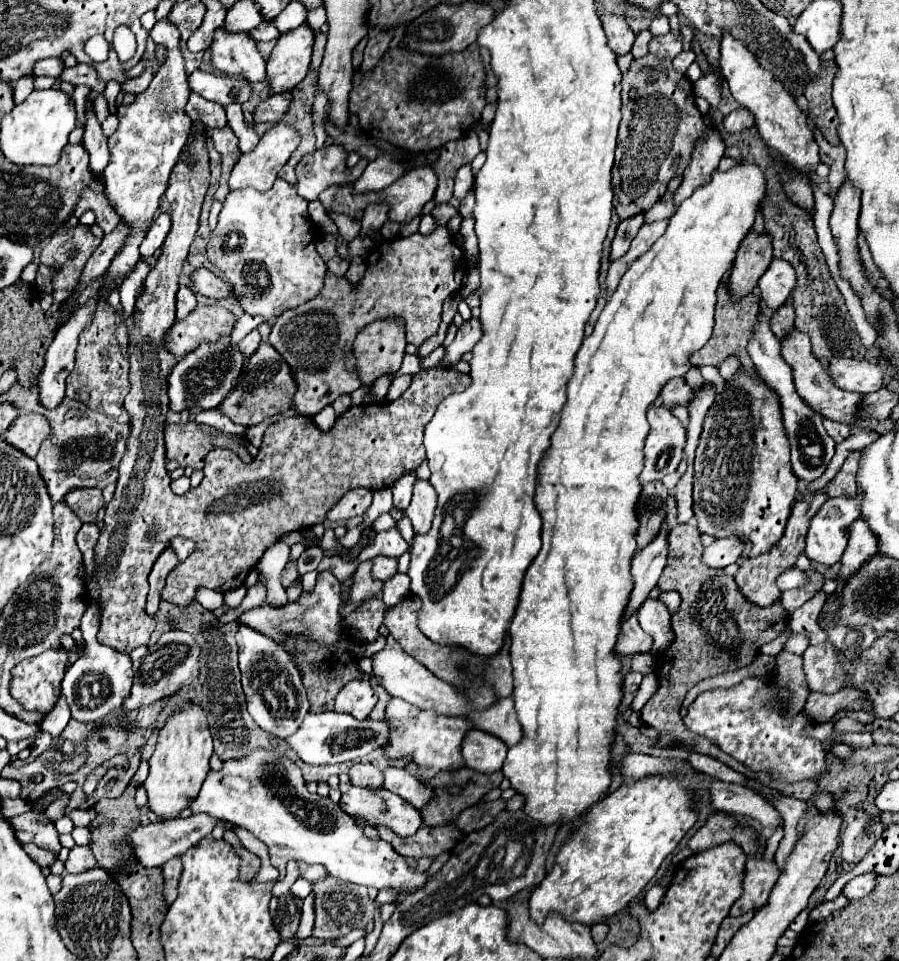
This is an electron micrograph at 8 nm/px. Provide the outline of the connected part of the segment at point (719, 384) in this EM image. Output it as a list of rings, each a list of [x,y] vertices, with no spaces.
[[[711,365],[698,366],[703,378],[714,385],[716,389],[723,388],[726,380],[721,377],[717,367]]]

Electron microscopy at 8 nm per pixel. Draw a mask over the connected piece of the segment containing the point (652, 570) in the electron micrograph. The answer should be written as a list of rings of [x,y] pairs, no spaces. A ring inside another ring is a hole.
[[[662,524],[658,536],[636,556],[632,558],[632,576],[634,576],[634,588],[630,592],[630,600],[626,606],[626,612],[622,616],[622,622],[626,622],[636,610],[646,602],[650,590],[658,584],[658,578],[666,566],[666,556],[668,556],[668,528]]]

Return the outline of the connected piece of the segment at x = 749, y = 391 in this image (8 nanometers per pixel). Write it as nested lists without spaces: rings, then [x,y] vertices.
[[[736,374],[728,380],[726,388],[716,396],[716,402],[708,410],[704,420],[704,430],[700,436],[700,444],[696,448],[694,460],[694,516],[700,532],[710,534],[714,538],[728,538],[736,534],[744,540],[742,558],[760,556],[784,534],[784,526],[790,518],[792,504],[796,502],[796,476],[790,468],[790,442],[786,430],[782,426],[780,402],[776,394],[762,382],[760,376]]]

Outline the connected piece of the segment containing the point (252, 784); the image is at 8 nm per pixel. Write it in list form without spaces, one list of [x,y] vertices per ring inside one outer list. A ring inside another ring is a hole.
[[[260,748],[248,756],[224,760],[222,770],[218,770],[218,772],[210,770],[208,772],[208,776],[200,788],[200,794],[196,798],[192,798],[192,802],[188,802],[188,808],[194,814],[206,812],[218,820],[232,822],[232,824],[242,826],[248,832],[252,832],[258,840],[262,840],[268,846],[272,866],[276,866],[278,870],[290,858],[292,860],[304,860],[308,864],[326,866],[326,870],[332,876],[336,876],[344,882],[374,886],[378,890],[394,888],[396,892],[412,892],[428,880],[428,874],[412,872],[408,868],[404,856],[396,854],[396,850],[392,850],[392,846],[388,846],[388,842],[366,838],[362,834],[362,830],[354,824],[354,820],[340,806],[334,806],[330,802],[330,798],[320,798],[318,794],[310,794],[306,790],[306,782],[302,778],[300,768],[296,766],[296,762],[292,762],[290,758],[286,758],[274,750]]]

